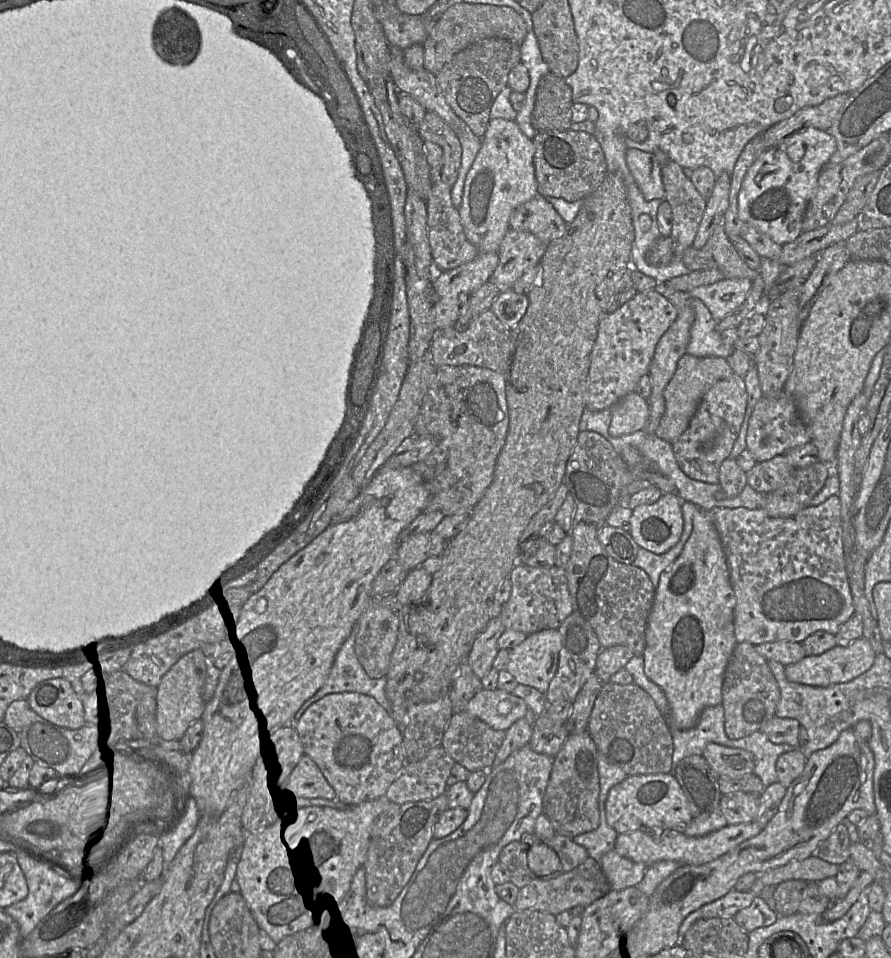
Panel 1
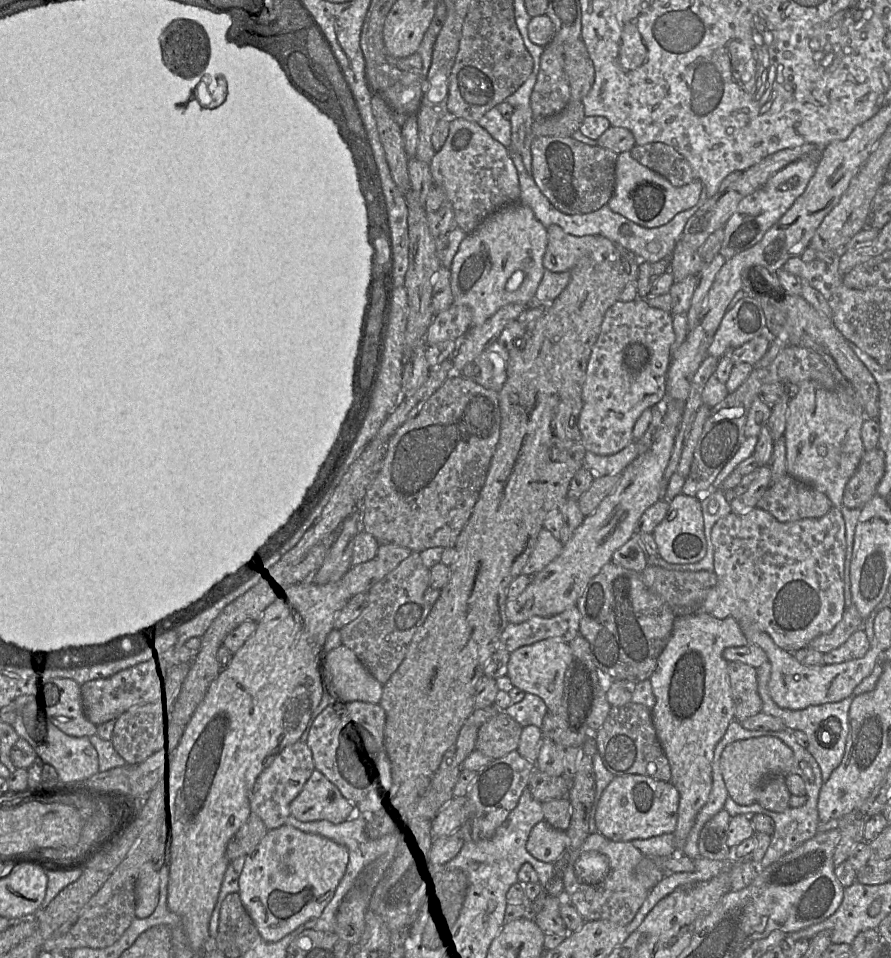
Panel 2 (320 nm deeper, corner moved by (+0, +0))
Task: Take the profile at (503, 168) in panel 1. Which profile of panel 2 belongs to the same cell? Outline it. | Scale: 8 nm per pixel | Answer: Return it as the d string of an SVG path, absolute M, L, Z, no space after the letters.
M521 202L507 205L488 216L472 233L466 235L453 259L451 290L454 304L471 310L471 327L480 326L499 309L509 304L528 305L535 300L535 293L545 268L543 257L547 247L547 228L537 220L533 211Z

